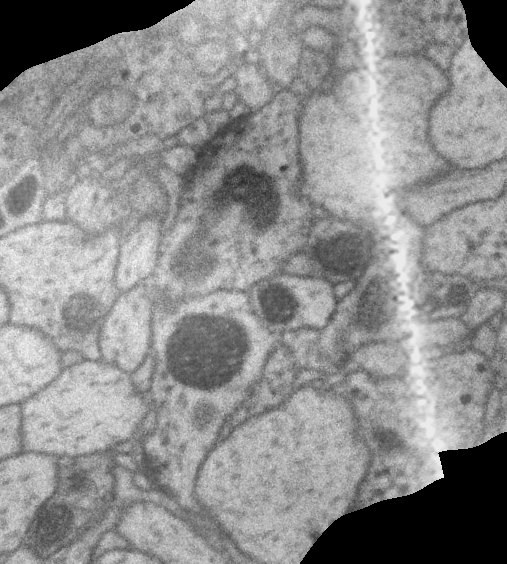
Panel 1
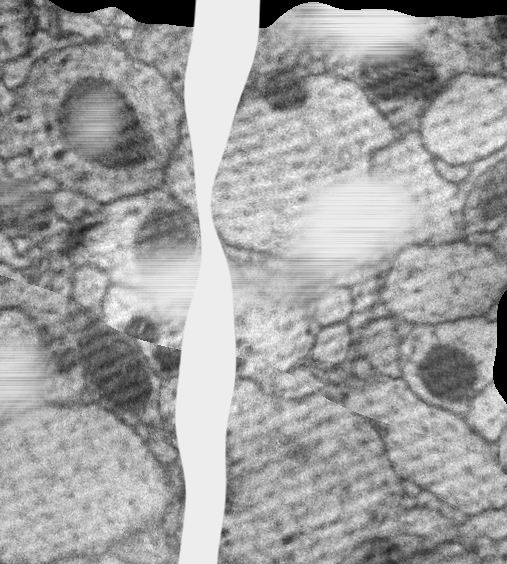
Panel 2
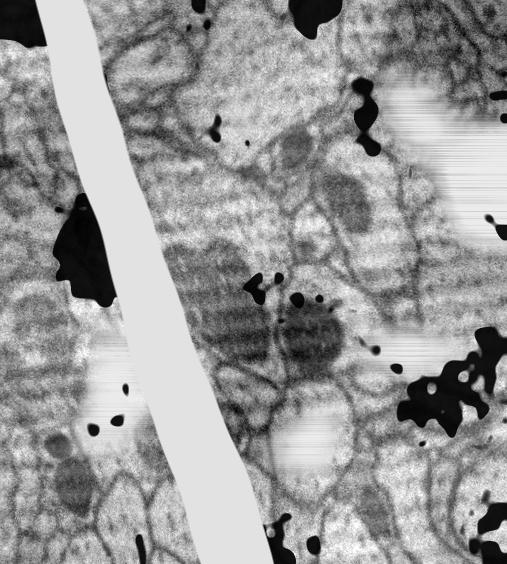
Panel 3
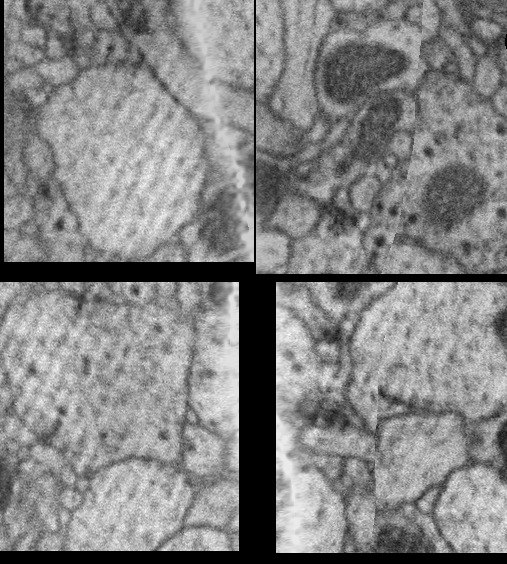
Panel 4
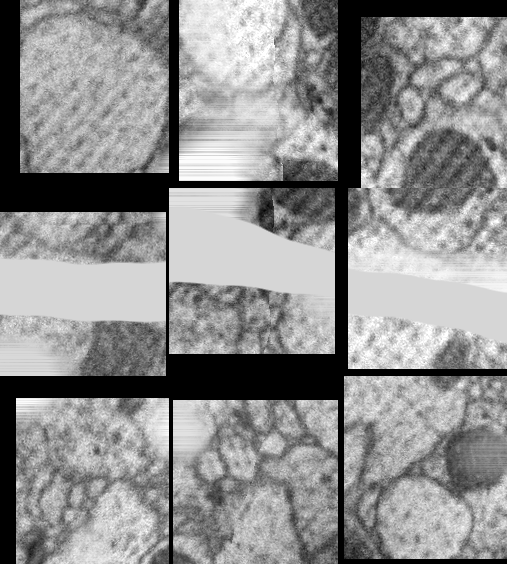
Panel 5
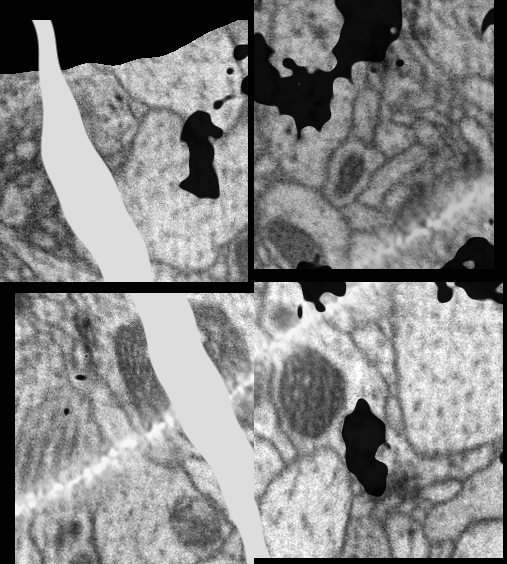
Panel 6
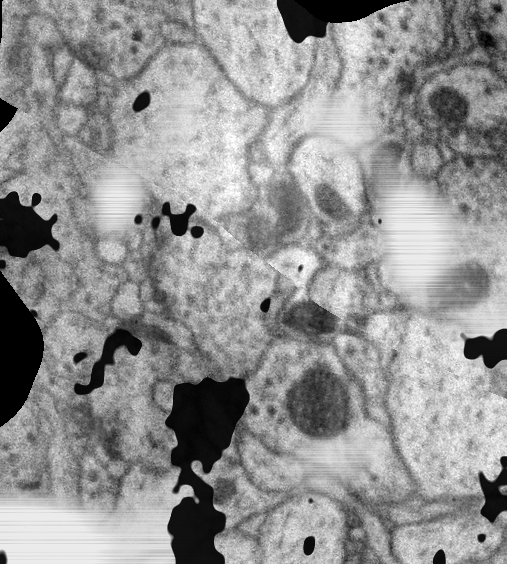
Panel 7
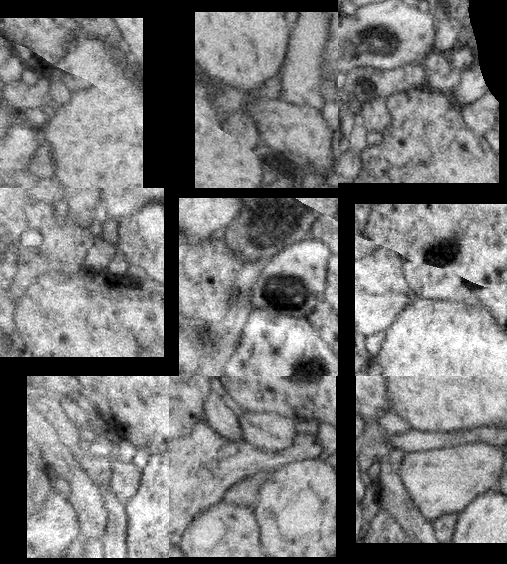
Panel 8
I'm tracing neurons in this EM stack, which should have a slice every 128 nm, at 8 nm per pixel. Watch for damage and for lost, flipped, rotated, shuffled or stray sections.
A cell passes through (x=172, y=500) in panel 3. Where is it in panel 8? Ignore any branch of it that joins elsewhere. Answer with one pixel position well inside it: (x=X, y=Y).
(x=225, y=542)

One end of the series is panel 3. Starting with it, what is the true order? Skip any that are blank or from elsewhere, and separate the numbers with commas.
3, 6, 1, 7, 8, 4, 2, 5

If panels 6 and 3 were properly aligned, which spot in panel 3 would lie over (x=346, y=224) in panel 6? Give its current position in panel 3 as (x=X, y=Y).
(x=393, y=163)

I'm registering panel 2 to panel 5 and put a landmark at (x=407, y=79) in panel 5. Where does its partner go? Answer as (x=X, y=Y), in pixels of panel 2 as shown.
(x=9, y=170)

